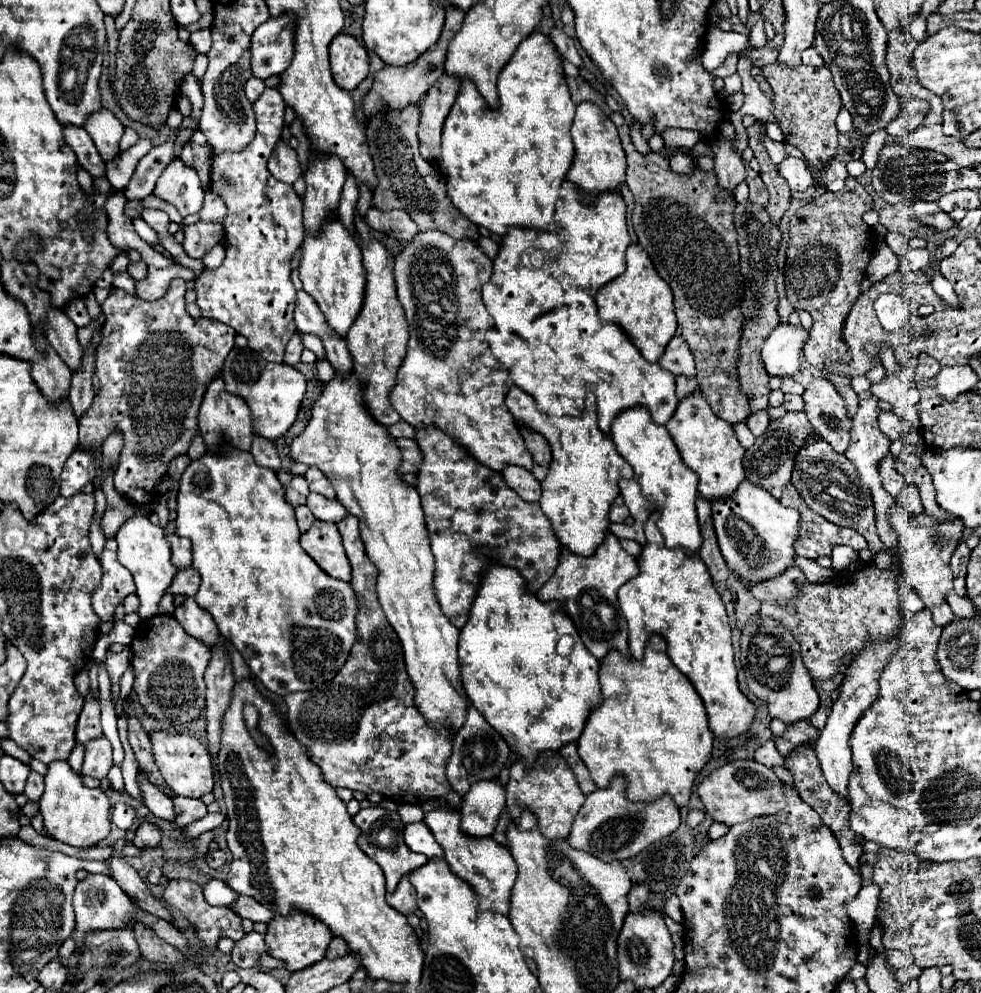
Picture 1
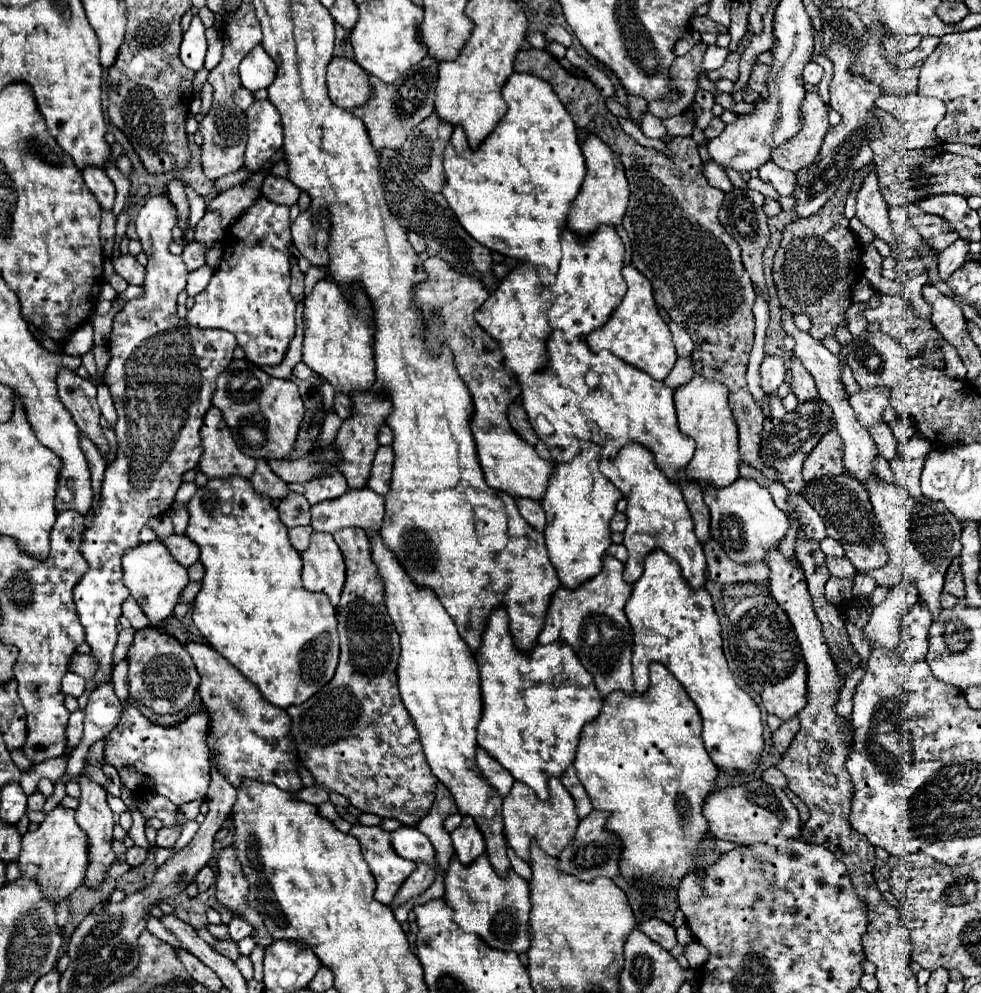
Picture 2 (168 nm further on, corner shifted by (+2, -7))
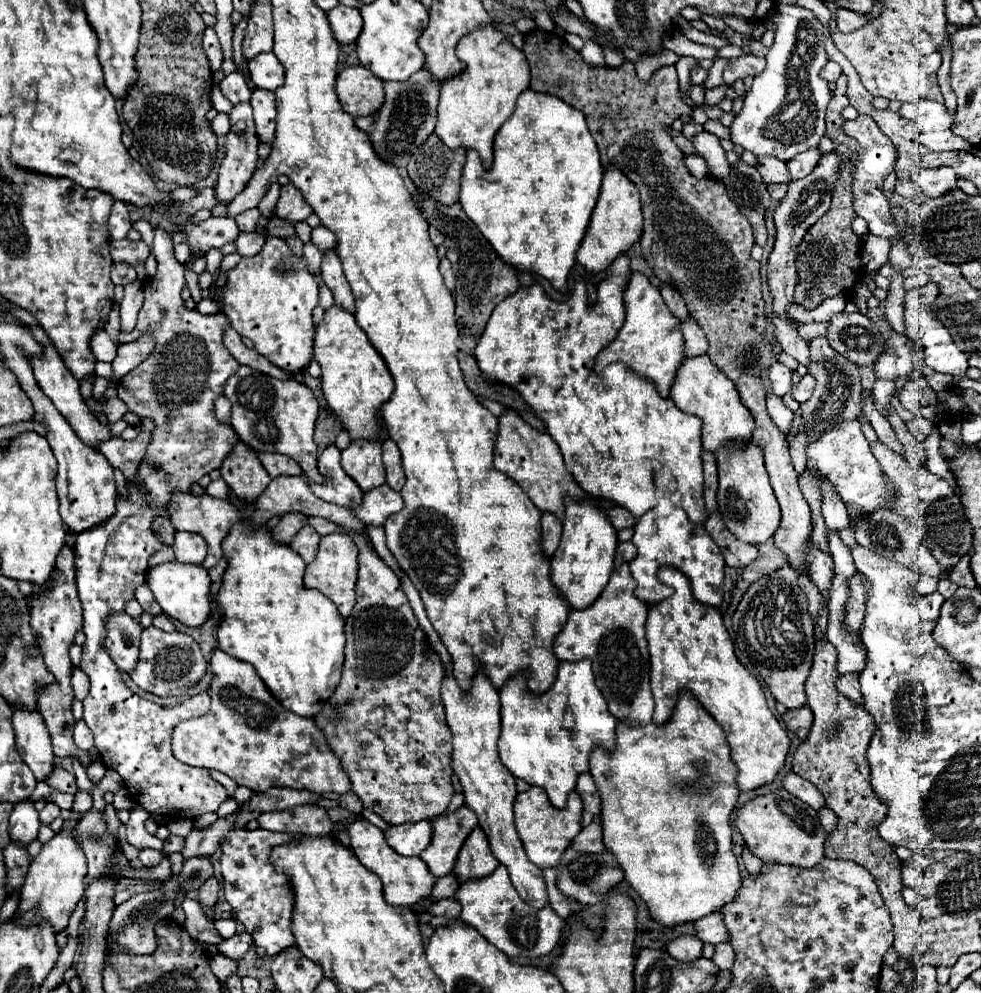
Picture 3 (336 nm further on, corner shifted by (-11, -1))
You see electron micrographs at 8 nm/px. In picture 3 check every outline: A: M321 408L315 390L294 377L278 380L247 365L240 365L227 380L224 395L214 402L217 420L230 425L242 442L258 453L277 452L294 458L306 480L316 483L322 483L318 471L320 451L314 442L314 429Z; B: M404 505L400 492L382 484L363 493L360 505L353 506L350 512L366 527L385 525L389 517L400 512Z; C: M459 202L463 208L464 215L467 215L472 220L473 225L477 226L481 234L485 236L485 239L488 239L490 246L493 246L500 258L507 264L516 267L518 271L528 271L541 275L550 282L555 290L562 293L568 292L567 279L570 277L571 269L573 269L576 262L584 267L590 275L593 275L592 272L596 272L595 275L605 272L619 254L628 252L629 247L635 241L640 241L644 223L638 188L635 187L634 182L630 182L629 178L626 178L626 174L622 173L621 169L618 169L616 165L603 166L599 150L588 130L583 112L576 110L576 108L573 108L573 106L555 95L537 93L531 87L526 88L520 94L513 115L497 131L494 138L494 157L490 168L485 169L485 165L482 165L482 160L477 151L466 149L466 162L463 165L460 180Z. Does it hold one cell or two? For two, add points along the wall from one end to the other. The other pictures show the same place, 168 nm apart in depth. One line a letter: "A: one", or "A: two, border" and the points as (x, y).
A: two, border (223, 396), (231, 404), (230, 424)
B: one
C: two, border (604, 167), (597, 199), (576, 252), (576, 261)

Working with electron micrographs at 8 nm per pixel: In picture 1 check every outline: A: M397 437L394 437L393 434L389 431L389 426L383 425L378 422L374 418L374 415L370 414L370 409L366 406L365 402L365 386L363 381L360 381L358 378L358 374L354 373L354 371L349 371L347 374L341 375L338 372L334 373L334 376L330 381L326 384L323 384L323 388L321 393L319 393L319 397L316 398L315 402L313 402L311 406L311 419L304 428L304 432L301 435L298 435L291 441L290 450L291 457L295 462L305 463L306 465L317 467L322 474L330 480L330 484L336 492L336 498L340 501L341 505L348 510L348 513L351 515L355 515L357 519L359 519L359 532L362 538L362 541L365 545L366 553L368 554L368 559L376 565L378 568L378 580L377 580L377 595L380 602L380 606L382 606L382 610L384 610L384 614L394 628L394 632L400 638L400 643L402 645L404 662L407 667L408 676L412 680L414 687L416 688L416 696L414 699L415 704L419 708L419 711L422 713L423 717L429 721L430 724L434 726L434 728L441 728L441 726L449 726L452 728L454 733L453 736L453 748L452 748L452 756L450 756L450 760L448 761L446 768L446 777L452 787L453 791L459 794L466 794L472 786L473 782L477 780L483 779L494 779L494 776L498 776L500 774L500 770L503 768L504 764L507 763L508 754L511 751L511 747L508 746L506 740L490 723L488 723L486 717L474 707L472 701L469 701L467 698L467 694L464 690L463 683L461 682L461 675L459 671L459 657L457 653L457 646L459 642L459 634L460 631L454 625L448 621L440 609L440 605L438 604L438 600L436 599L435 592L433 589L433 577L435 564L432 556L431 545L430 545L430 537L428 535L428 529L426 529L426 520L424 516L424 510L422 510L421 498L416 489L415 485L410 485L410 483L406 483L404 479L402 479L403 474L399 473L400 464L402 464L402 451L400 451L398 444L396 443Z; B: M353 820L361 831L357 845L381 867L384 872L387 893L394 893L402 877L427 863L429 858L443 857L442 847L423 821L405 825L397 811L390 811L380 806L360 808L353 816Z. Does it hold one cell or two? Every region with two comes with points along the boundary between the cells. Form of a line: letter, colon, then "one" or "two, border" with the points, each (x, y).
A: two, border (467, 699), (465, 719), (454, 733)
B: two, border (405, 825), (402, 834), (403, 841), (412, 850), (421, 852), (428, 858)

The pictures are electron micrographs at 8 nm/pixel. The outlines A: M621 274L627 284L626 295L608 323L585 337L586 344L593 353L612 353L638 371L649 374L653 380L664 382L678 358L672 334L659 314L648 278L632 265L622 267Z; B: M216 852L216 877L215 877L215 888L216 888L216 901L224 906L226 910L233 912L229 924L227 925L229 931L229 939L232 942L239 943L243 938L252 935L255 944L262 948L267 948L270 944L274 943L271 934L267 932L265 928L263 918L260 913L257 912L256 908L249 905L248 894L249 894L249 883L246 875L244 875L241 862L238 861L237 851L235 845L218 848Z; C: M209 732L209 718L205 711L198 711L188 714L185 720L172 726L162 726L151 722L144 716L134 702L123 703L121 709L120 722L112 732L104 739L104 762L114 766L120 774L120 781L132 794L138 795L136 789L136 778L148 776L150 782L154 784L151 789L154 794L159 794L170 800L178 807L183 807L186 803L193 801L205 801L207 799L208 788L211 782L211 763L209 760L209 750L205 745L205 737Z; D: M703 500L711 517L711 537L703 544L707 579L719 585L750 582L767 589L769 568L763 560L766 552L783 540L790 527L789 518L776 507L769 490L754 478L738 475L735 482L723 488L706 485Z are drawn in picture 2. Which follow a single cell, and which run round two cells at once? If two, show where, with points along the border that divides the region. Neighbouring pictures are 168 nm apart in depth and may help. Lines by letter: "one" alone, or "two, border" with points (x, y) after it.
A: one
B: two, border (233, 915), (241, 916), (252, 926), (251, 934)
C: one
D: two, border (711, 538), (732, 559), (739, 563), (763, 561)

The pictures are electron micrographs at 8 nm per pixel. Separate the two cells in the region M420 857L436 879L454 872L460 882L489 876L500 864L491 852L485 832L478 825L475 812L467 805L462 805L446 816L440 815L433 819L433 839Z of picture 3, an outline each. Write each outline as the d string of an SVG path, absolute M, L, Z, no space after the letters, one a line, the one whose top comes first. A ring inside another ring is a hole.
M467 805L433 819L433 839L420 854L431 875L439 879L452 872L465 839L477 825L478 818Z
M477 825L465 839L452 872L459 877L460 882L468 881L489 876L499 864L491 852L485 832Z

